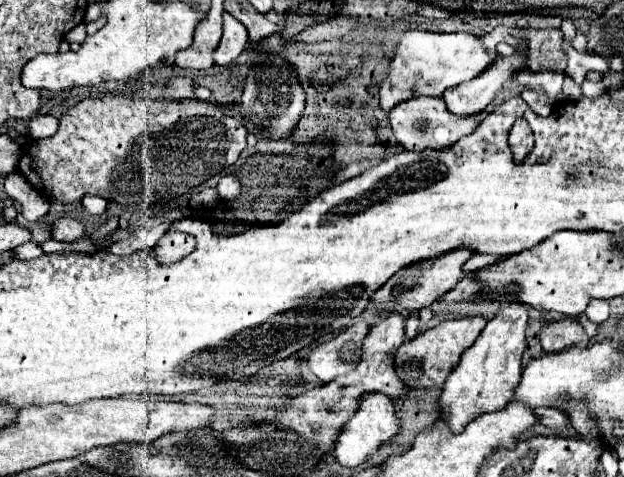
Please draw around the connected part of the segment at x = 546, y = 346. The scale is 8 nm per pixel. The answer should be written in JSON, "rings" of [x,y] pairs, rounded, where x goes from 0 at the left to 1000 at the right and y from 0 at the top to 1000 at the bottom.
{"rings":[[[915,667],[870,683],[864,709],[867,709],[870,734],[877,734],[883,742],[902,738],[902,734],[918,730],[918,725],[941,730],[941,721],[944,721],[944,704],[938,700],[934,683]]]}

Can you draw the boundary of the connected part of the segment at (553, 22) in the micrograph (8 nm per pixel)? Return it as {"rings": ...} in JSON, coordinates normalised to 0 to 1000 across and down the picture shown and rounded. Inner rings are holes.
{"rings":[[[841,34],[848,59],[896,59],[899,38],[896,34]]]}

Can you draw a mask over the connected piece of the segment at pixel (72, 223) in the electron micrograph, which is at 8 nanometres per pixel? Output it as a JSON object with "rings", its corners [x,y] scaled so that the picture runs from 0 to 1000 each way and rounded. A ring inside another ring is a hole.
{"rings":[[[95,457],[85,465],[85,482],[82,495],[88,503],[101,503],[101,507],[117,507],[127,503],[136,491],[136,474],[127,461],[117,457]]]}

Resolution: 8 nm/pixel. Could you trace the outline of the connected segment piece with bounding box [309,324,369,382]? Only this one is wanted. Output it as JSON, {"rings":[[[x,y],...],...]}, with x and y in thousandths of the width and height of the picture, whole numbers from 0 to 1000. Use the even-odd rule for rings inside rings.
{"rings":[[[569,679],[537,713],[518,717],[495,742],[495,771],[514,801],[530,801],[534,792],[563,780],[582,742],[582,709],[591,688],[585,679]]]}

